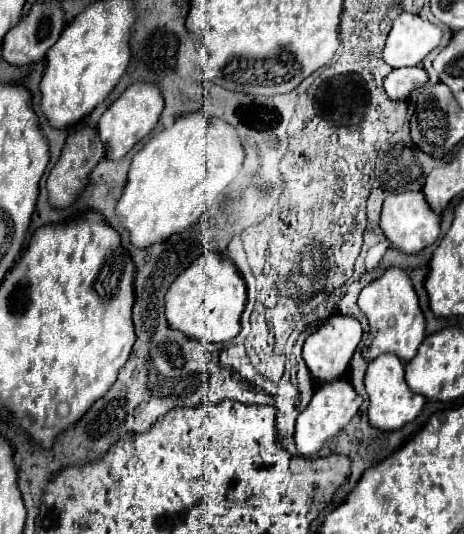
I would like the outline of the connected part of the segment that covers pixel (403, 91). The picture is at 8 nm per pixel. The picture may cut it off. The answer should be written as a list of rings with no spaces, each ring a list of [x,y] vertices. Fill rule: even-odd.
[[[402,67],[392,69],[384,79],[384,89],[390,99],[406,99],[414,89],[422,87],[428,81],[428,73],[422,67]]]

